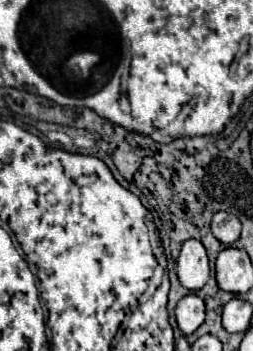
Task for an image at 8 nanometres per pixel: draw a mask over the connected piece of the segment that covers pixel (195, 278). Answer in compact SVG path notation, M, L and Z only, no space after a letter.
M187 239L177 259L177 275L185 289L199 291L209 279L209 257L201 241Z

